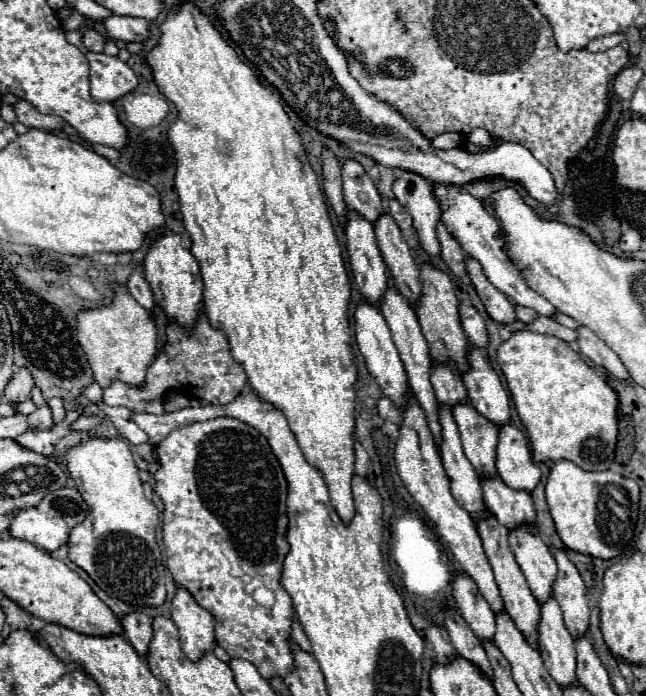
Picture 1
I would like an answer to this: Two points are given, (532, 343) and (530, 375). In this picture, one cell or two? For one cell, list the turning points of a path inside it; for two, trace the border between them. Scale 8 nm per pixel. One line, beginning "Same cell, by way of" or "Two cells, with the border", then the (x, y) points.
Same cell, by way of (526, 349)

